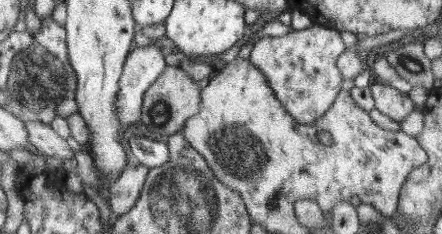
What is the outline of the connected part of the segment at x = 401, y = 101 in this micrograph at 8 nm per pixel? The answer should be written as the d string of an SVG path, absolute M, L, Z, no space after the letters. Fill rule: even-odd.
M373 80L369 88L372 91L375 108L394 121L400 123L412 111L416 110L416 106L408 94L398 91L395 87L380 84Z

